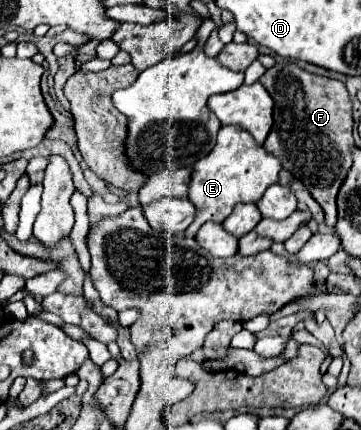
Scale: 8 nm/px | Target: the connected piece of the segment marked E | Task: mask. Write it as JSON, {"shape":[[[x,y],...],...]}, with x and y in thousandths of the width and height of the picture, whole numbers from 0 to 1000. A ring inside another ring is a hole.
{"shape":[[[612,295],[596,347],[540,384],[524,430],[524,463],[546,481],[546,500],[540,514],[518,528],[512,547],[540,551],[551,528],[573,514],[612,519],[657,472],[712,472],[717,458],[729,458],[734,440],[773,421],[773,398],[778,374],[756,356],[740,356],[723,337],[712,337],[673,295]]]}

